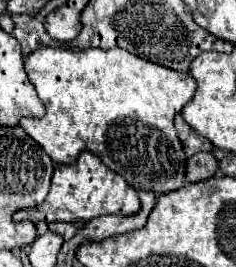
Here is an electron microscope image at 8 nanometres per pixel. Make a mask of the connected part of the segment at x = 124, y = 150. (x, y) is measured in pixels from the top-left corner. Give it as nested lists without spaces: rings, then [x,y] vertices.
[[[40,48],[36,50],[36,54],[30,54],[26,58],[26,74],[30,78],[30,82],[34,84],[40,100],[44,102],[46,106],[46,116],[44,118],[24,118],[24,122],[20,122],[20,126],[24,128],[24,132],[34,138],[44,150],[46,154],[50,154],[52,162],[56,164],[74,164],[80,156],[80,152],[88,150],[92,154],[96,154],[112,172],[120,174],[132,188],[136,190],[146,190],[146,192],[154,192],[154,194],[166,194],[166,192],[174,192],[178,188],[184,186],[184,176],[186,176],[186,152],[184,152],[184,146],[174,130],[174,116],[180,114],[180,110],[192,100],[194,92],[196,92],[196,80],[188,74],[188,72],[176,72],[176,70],[170,70],[170,68],[164,68],[160,64],[152,64],[148,60],[142,60],[142,58],[136,58],[134,54],[128,54],[126,50],[120,50],[120,48],[110,48],[110,50],[102,50],[102,48],[85,48],[85,49],[70,49],[70,48]]]

